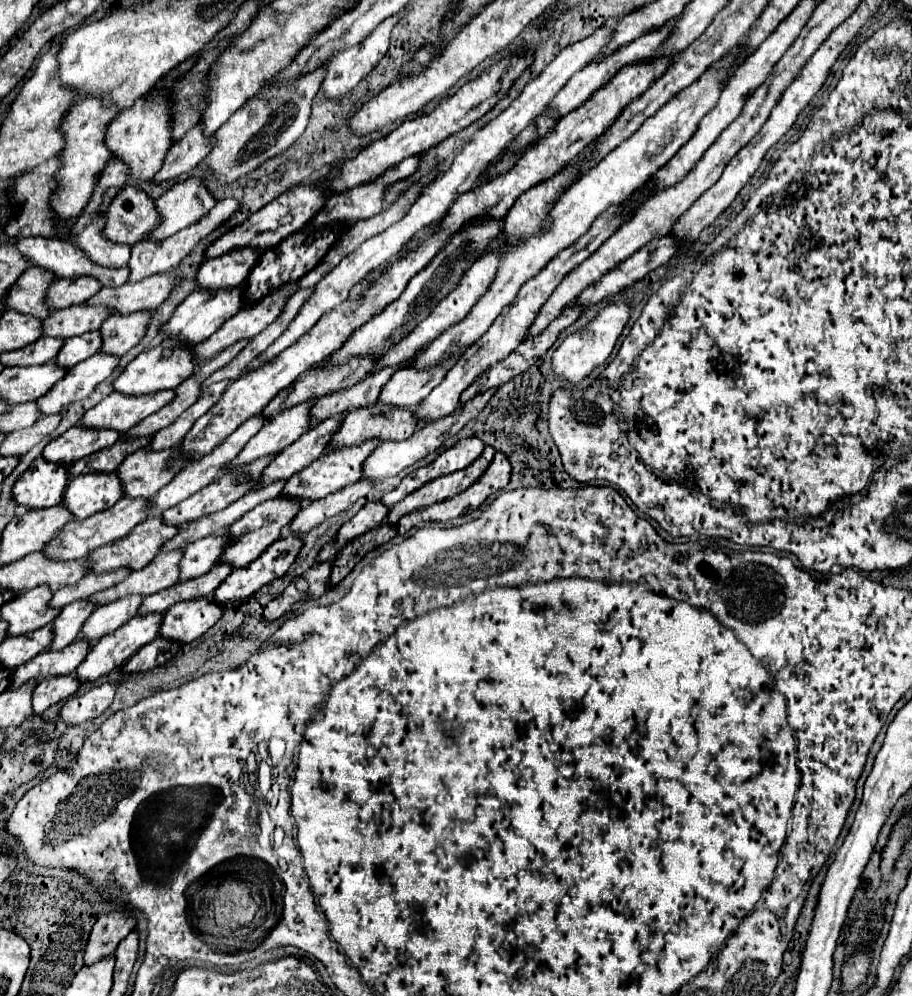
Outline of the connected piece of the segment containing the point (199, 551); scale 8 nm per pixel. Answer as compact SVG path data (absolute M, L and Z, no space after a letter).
M207 536L189 544L179 562L179 582L207 574L215 566L213 560L221 556L221 544L225 544L225 536Z

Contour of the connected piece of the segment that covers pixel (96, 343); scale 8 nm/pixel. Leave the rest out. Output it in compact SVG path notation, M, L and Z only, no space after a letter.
M87 332L85 336L75 336L65 340L63 348L55 356L55 364L59 368L73 368L75 364L91 358L101 348L101 336L99 332Z

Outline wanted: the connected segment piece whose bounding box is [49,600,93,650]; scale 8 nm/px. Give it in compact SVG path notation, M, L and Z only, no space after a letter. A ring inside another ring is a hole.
M85 600L73 602L61 610L61 614L53 620L53 640L49 650L63 650L73 640L77 640L83 622L91 616L93 604L85 604Z

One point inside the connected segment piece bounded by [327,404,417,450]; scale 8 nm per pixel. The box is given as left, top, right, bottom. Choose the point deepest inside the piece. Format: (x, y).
(366, 424)

